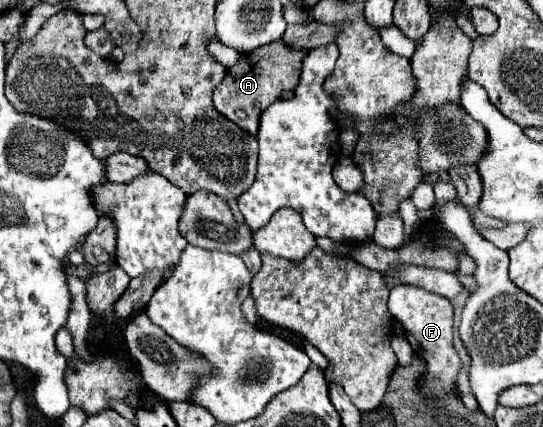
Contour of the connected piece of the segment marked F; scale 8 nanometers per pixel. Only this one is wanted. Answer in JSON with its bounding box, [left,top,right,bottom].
[388,287,462,397]

